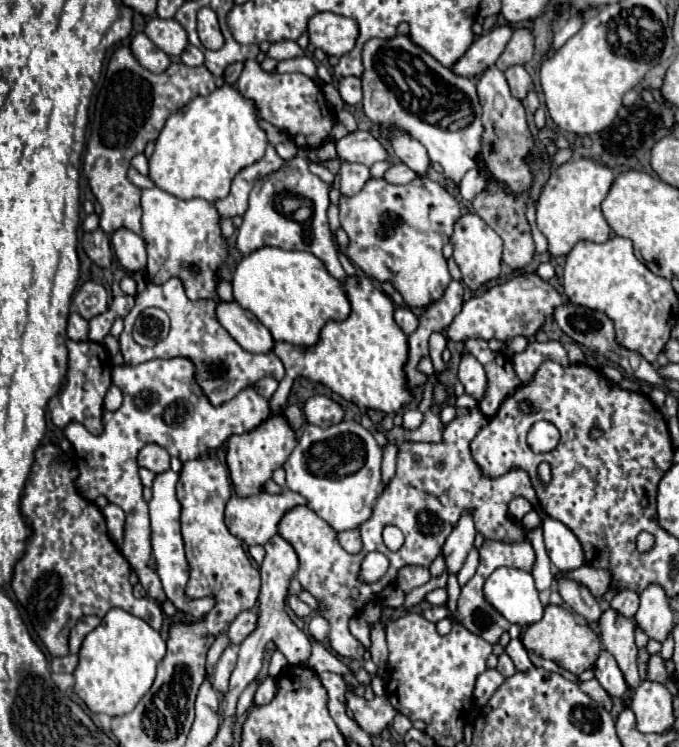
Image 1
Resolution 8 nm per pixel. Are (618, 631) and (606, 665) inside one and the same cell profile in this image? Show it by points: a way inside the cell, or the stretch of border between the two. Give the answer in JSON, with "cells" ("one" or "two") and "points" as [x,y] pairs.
{"cells":"two","points":[[602,649],[614,655],[618,662],[618,667],[620,667],[628,682],[628,691],[626,691],[622,698]]}

